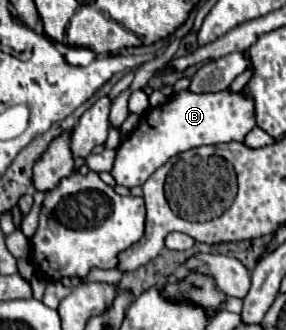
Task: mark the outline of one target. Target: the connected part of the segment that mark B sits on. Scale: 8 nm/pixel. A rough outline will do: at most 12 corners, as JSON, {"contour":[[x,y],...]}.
{"contour":[[173,93],[119,145],[117,185],[143,185],[169,157],[243,141],[253,99]]}

